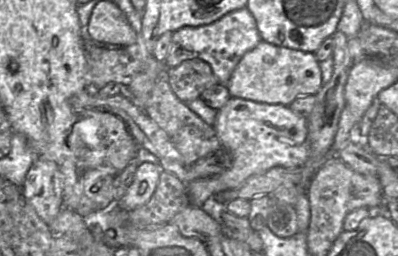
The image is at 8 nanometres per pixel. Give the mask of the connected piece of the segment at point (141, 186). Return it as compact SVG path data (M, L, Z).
M151 162L139 163L130 188L124 197L117 201L126 210L133 210L145 205L152 197L157 187L161 169Z

